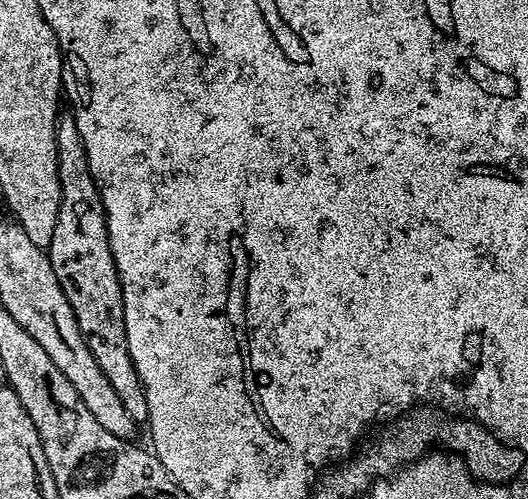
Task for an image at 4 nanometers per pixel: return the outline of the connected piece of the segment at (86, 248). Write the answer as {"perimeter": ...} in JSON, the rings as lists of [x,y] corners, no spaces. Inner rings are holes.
{"perimeter":[[[61,114],[56,124],[56,144],[58,145],[58,173],[60,174],[60,208],[58,209],[58,225],[54,225],[54,237],[50,237],[50,245],[46,249],[48,260],[54,269],[54,277],[58,277],[58,285],[62,293],[66,293],[66,301],[70,301],[74,309],[78,329],[82,329],[82,337],[90,353],[94,353],[94,361],[98,361],[98,369],[106,373],[106,381],[110,381],[114,393],[118,393],[122,405],[126,408],[126,413],[134,417],[137,425],[144,425],[148,422],[146,393],[134,369],[134,361],[130,357],[130,345],[126,345],[126,317],[122,301],[122,285],[110,249],[104,206],[100,200],[94,177],[90,173],[90,161],[86,161],[86,149],[78,133],[75,114]]]}

